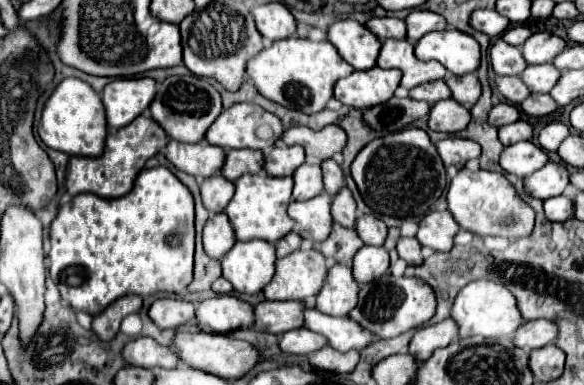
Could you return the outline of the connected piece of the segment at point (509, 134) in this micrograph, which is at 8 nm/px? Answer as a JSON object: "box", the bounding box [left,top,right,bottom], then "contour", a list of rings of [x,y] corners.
{"box":[499,120,533,146],"contour":[[[517,120],[517,122],[509,124],[509,126],[499,128],[499,140],[505,146],[521,142],[521,140],[531,140],[531,136],[533,136],[533,128],[525,120]]]}

